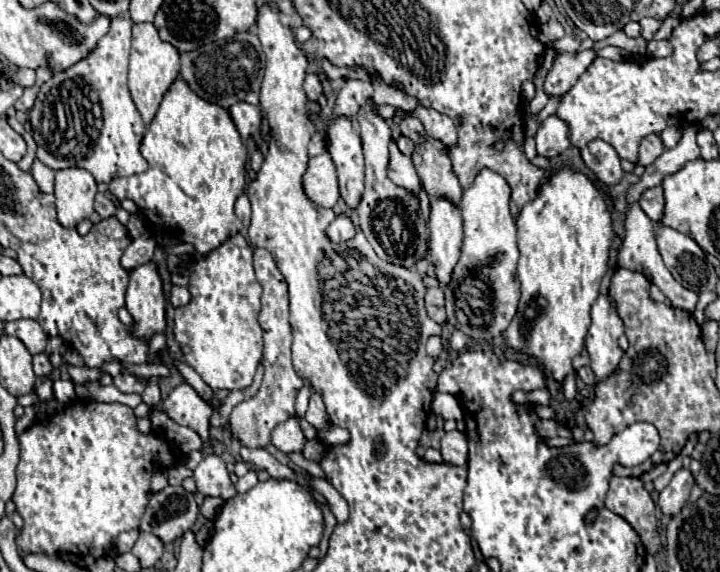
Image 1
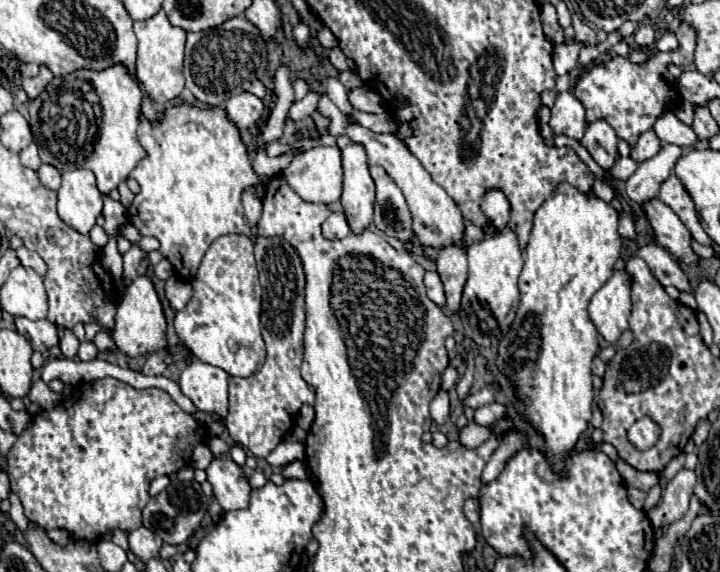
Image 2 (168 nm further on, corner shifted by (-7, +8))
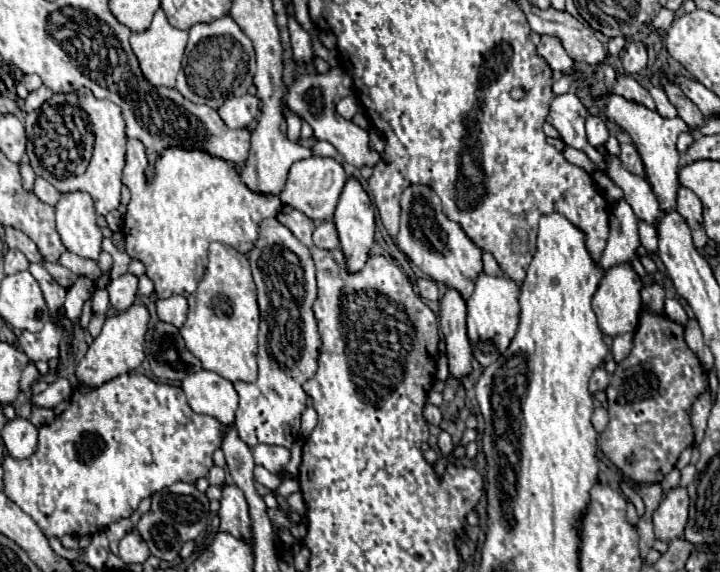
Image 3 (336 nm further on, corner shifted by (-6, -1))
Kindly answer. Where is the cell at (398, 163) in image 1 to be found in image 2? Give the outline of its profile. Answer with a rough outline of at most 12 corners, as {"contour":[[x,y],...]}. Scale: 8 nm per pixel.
{"contour":[[321,94],[329,134],[365,146],[415,216],[427,246],[463,242],[463,214],[393,134],[375,134]]}

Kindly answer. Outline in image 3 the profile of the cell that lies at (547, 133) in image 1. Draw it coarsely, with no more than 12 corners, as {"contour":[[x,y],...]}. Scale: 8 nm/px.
{"contour":[[574,91],[554,97],[548,121],[562,141],[590,155],[604,171],[606,159],[586,141],[588,109]]}

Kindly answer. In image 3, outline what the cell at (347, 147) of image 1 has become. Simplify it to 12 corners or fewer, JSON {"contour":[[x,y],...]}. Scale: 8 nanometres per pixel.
{"contour":[[350,177],[334,223],[348,273],[358,273],[374,243],[374,207]]}

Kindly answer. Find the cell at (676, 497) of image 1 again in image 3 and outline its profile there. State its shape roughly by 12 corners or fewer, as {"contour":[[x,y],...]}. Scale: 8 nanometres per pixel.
{"contour":[[670,489],[654,511],[660,541],[684,535],[688,493]]}

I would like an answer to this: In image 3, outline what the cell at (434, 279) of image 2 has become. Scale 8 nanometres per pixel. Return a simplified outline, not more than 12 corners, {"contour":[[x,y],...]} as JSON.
{"contour":[[430,277],[416,281],[420,297],[438,301],[438,287]]}

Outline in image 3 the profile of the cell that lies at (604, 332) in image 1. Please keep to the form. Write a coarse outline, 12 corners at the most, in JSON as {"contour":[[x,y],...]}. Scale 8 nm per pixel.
{"contour":[[632,263],[606,269],[592,309],[606,335],[634,331],[642,281]]}

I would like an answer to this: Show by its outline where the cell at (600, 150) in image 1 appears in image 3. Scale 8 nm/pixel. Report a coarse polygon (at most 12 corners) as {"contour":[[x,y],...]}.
{"contour":[[600,115],[586,119],[586,135],[592,147],[608,139],[606,121]]}

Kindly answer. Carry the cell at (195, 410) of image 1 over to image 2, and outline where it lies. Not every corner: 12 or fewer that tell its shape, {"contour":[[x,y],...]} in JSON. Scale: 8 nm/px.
{"contour":[[191,362],[181,392],[201,412],[227,414],[229,374]]}

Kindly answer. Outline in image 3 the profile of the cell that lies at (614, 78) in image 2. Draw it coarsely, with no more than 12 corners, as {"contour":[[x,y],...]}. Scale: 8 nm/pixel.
{"contour":[[620,75],[612,93],[656,109],[650,93],[630,75]]}

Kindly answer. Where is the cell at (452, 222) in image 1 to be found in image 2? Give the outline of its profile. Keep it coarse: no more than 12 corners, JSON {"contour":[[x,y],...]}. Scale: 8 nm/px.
{"contour":[[461,244],[439,250],[437,272],[447,308],[457,312],[467,280]]}

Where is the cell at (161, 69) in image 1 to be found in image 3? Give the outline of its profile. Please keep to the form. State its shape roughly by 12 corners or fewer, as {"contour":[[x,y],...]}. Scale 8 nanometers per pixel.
{"contour":[[162,9],[130,45],[154,87],[174,87],[188,31]]}

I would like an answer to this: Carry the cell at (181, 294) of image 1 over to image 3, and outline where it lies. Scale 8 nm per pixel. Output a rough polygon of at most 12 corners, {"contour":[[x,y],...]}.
{"contour":[[182,295],[156,301],[160,321],[182,327],[188,301]]}

